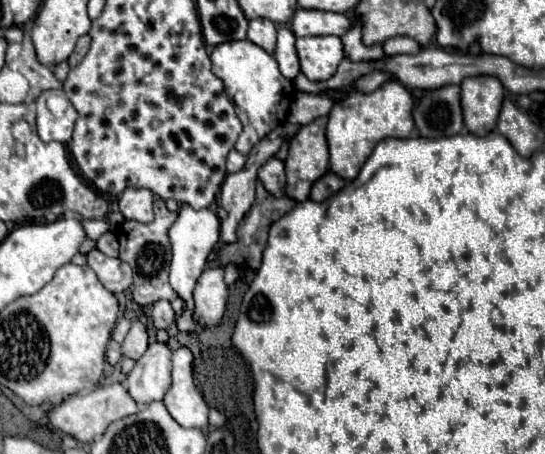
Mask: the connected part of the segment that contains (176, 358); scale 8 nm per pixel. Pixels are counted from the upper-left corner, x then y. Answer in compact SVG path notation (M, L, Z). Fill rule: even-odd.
M178 347L172 353L172 387L164 395L164 405L168 413L182 427L208 427L208 405L202 393L194 385L192 377L192 351Z

